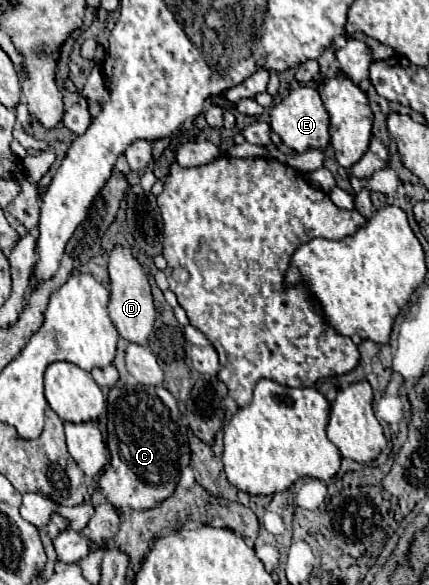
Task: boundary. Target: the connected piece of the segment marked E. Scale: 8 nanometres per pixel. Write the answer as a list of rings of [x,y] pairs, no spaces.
[[[298,87],[290,91],[290,95],[282,99],[280,105],[272,107],[270,125],[272,125],[272,131],[278,133],[280,139],[298,153],[304,153],[308,149],[324,151],[330,143],[330,133],[328,133],[330,117],[328,117],[328,111],[324,109],[320,93],[312,87]]]

